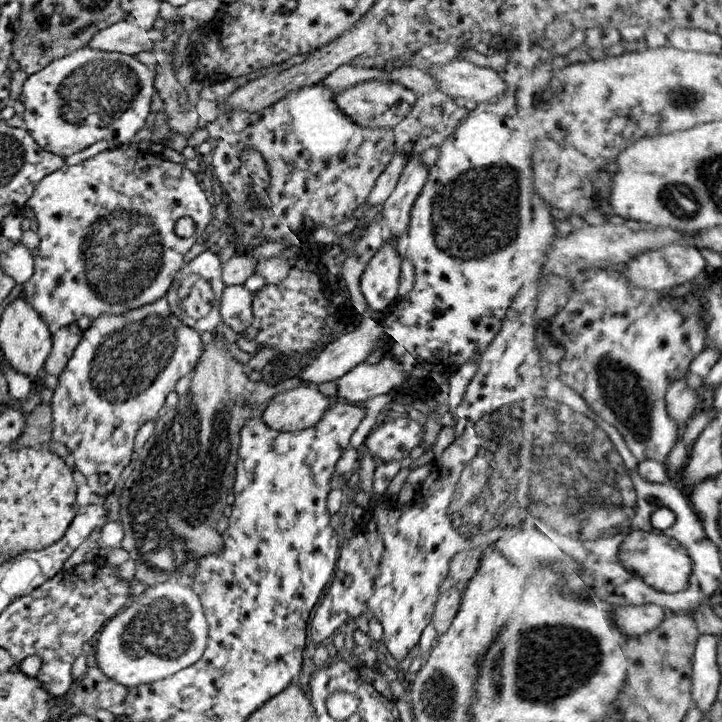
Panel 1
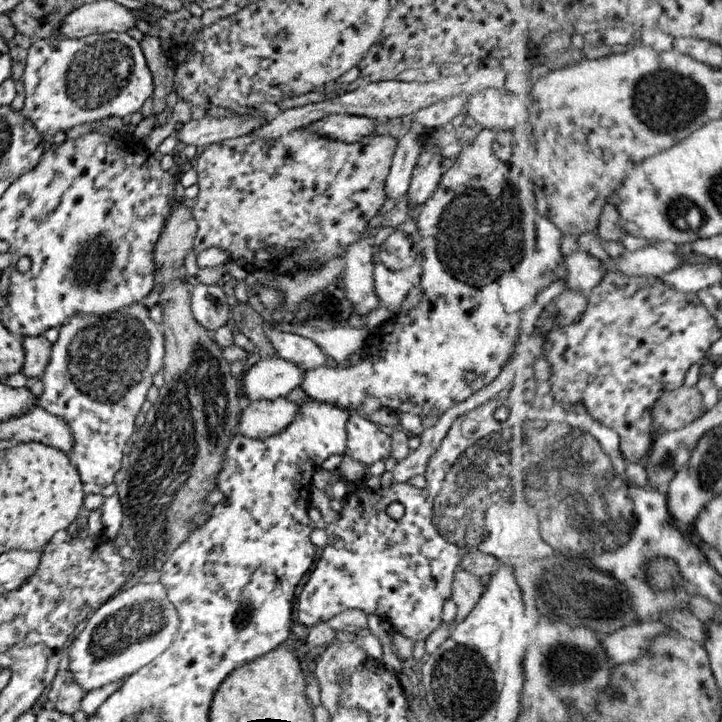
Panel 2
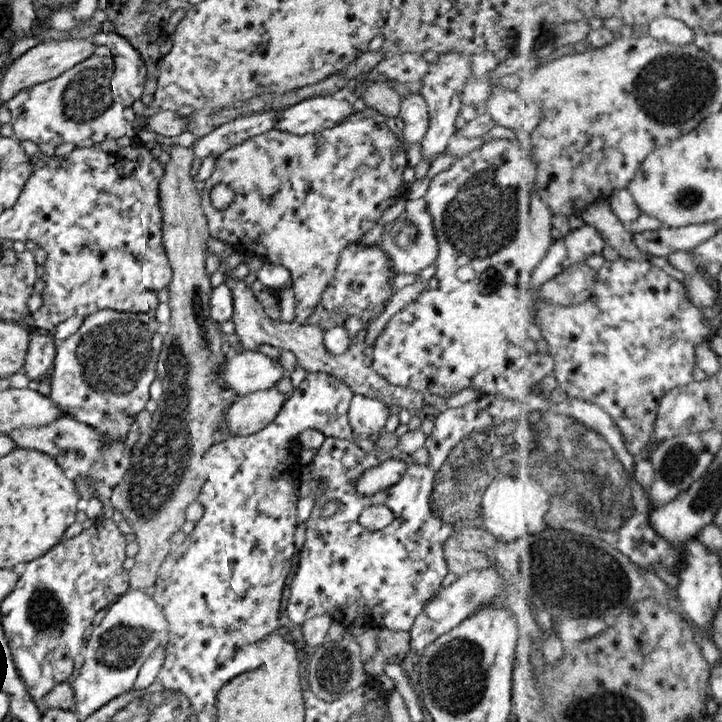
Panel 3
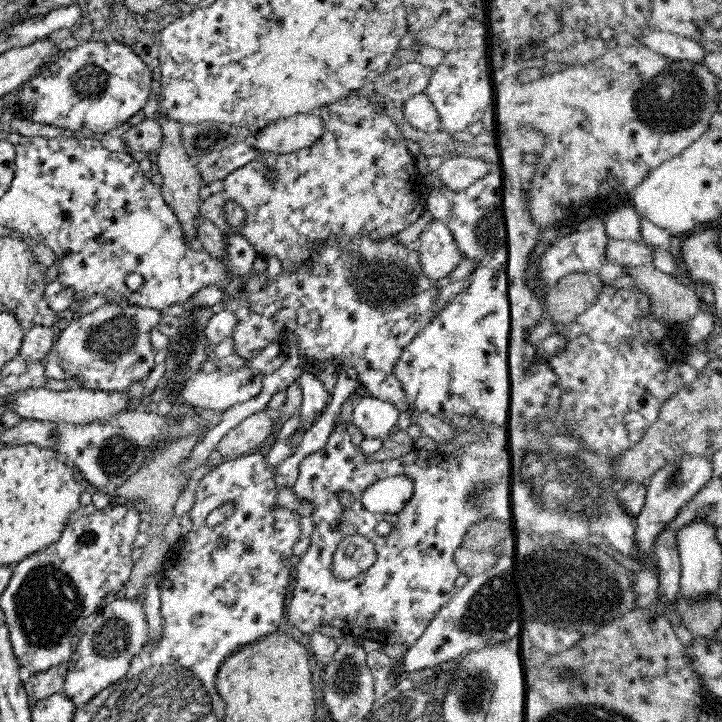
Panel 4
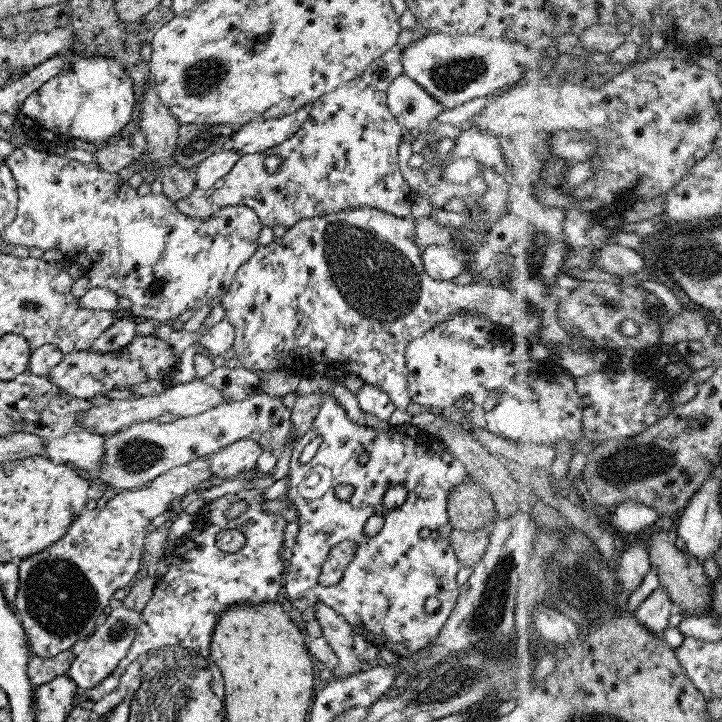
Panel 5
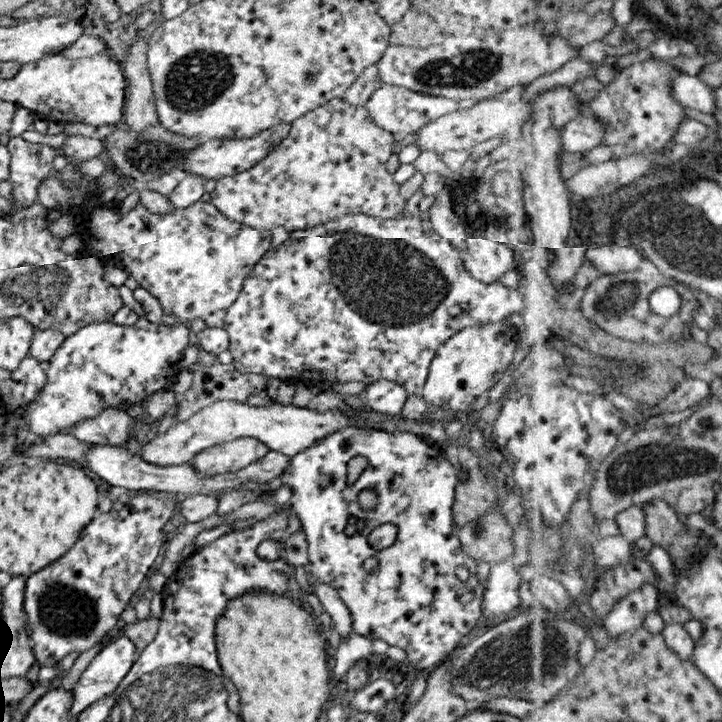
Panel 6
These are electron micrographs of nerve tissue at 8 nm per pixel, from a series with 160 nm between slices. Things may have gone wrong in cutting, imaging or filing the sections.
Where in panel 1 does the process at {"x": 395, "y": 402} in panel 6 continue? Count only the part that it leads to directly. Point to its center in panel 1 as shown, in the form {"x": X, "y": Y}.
{"x": 392, "y": 440}

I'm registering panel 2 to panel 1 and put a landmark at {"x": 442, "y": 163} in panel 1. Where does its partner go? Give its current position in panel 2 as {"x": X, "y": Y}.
{"x": 446, "y": 181}

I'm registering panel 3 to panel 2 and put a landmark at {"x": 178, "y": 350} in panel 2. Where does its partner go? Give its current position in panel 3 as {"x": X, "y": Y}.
{"x": 186, "y": 335}

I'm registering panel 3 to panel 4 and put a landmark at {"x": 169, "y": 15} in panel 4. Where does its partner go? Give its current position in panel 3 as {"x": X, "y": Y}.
{"x": 164, "y": 3}

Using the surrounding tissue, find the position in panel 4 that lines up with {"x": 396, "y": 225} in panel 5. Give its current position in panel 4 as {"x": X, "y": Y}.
{"x": 408, "y": 229}

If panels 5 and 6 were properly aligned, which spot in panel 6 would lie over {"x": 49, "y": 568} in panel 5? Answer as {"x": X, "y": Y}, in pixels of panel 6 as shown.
{"x": 52, "y": 576}

